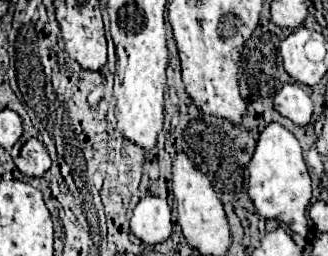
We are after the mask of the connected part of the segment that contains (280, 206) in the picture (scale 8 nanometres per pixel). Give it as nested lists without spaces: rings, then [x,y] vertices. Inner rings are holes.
[[[271,122],[265,126],[257,140],[255,154],[249,162],[249,196],[255,210],[263,218],[275,218],[291,228],[299,236],[307,236],[307,204],[311,198],[311,178],[301,156],[301,146],[297,138],[281,124]]]

